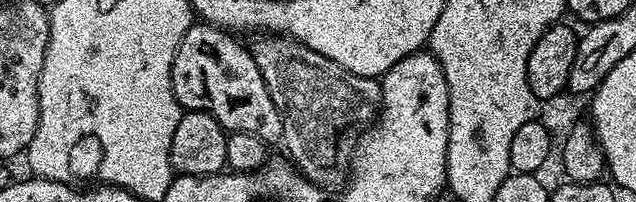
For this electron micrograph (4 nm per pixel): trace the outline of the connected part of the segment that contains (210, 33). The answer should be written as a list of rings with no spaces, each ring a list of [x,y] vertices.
[[[194,22],[186,32],[174,58],[172,67],[172,89],[181,109],[209,112],[228,134],[241,132],[254,134],[254,138],[262,138],[264,143],[272,146],[284,134],[284,119],[280,117],[278,106],[274,106],[274,98],[270,98],[270,90],[262,78],[262,70],[258,70],[258,62],[247,47],[243,48],[235,40],[231,31],[216,28],[212,24]]]

